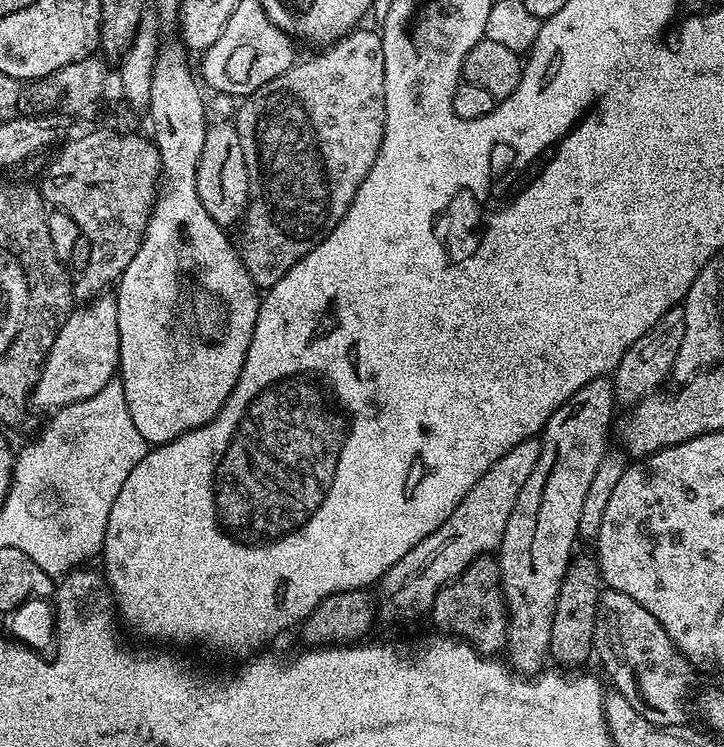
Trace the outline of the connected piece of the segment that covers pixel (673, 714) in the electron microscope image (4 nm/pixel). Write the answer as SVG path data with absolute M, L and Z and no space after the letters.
M609 588L603 589L598 598L593 640L595 657L598 656L607 676L614 684L613 689L620 692L647 721L660 727L679 727L686 722L684 720L688 714L688 708L690 712L690 695L694 690L692 686L694 675L696 675L695 669L677 650L673 640L666 634L666 630L662 629L662 624L648 610L643 609L628 594Z

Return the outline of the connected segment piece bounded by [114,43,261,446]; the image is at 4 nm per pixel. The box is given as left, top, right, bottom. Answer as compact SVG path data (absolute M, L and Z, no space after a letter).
M179 43L176 44L168 44L165 48L163 45L157 51L150 78L150 102L146 109L146 115L152 119L150 136L160 151L160 171L164 185L161 188L159 185L158 195L152 206L152 217L146 226L146 234L142 238L142 246L138 246L138 254L134 254L130 266L126 266L114 292L116 309L118 310L118 342L120 343L118 379L121 386L124 387L130 418L134 418L134 426L138 429L138 434L142 434L142 438L150 446L168 444L171 440L177 440L179 436L190 430L206 426L222 410L226 398L230 398L230 394L242 374L242 366L246 362L246 350L250 350L250 338L254 334L254 322L258 318L261 301L256 285L253 284L246 266L240 261L239 251L234 247L233 241L232 244L228 241L229 233L220 228L218 222L214 222L214 218L210 218L210 214L206 214L206 206L202 206L202 198L198 198L198 186L196 185L198 158L202 158L202 142L205 141L208 133L210 120L209 117L204 117L204 96L200 93L201 85L194 75L193 65L192 68L188 65L189 53Z

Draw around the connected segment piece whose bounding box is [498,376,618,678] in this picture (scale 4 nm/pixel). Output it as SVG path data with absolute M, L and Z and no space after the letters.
M599 376L582 390L578 390L546 422L539 437L540 453L538 466L526 478L526 486L518 494L518 502L514 502L514 510L510 510L510 522L506 522L506 530L502 534L502 542L498 549L500 561L500 585L504 591L504 606L508 609L508 643L506 660L513 672L526 677L533 677L545 671L549 663L551 622L554 617L555 600L559 587L567 572L568 563L574 556L572 547L578 541L578 517L582 514L582 501L586 499L586 489L594 479L602 458L609 451L608 427L612 424L612 411L618 408L616 390L613 381L607 376Z

